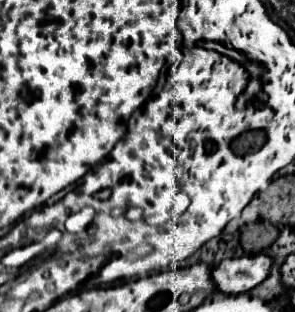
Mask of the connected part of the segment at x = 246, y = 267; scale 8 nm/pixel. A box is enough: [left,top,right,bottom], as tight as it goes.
[212,254,274,294]

